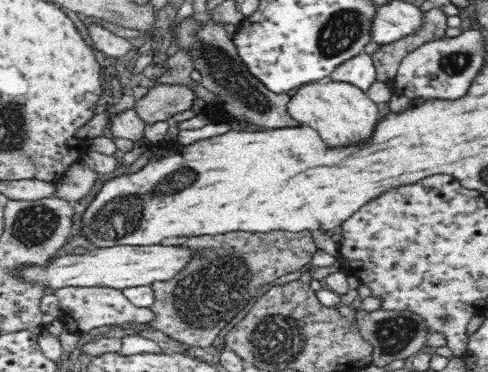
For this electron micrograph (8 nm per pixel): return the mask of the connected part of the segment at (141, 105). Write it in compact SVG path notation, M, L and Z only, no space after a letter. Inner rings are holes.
M154 85L146 95L135 99L133 108L145 125L152 125L190 108L194 99L194 93L183 85Z

